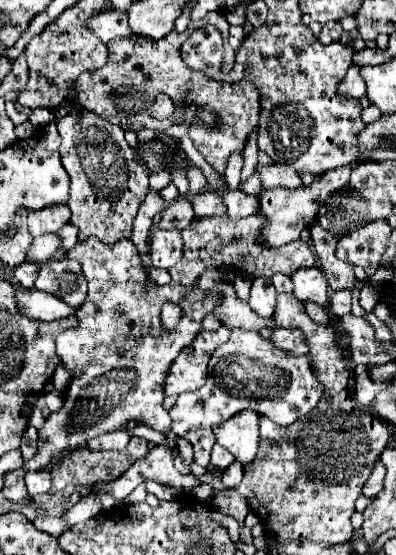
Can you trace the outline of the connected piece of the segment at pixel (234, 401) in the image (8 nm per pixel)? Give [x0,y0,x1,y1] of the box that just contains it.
[172,328,324,468]

